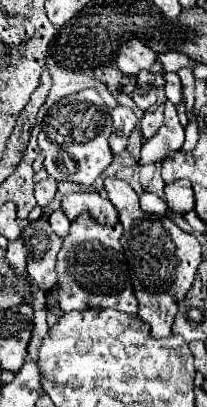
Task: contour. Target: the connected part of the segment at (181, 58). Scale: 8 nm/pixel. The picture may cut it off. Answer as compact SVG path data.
M166 51L164 55L156 55L156 63L162 65L164 71L178 71L180 67L188 65L190 61L186 59L186 55L180 55L180 53L172 53L172 51Z

